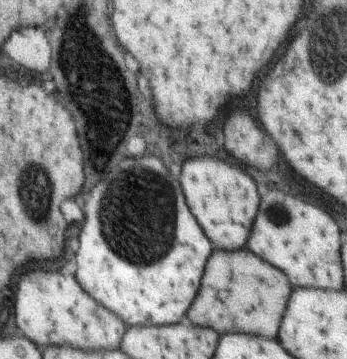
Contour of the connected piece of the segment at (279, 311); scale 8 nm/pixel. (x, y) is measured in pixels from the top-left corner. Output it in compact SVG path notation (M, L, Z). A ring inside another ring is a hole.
M216 250L206 262L204 276L194 302L187 310L186 321L200 328L212 328L218 334L246 330L248 334L262 334L274 338L278 334L278 326L288 306L288 298L292 294L290 281L286 274L258 258L250 250L224 252ZM214 262L214 264L212 264Z

